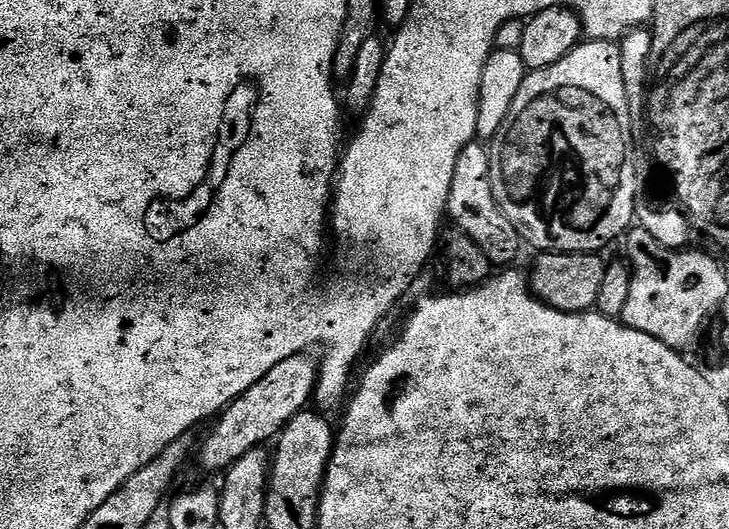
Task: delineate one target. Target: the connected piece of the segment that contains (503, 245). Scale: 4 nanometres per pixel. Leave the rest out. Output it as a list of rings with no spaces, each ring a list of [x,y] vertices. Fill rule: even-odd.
[[[473,142],[462,150],[458,156],[458,166],[454,168],[454,182],[450,184],[450,198],[448,199],[448,212],[456,219],[455,227],[461,232],[465,232],[483,251],[488,254],[488,261],[493,266],[508,266],[522,249],[520,231],[512,225],[510,218],[502,210],[502,206],[496,200],[496,195],[492,189],[493,158],[489,145],[484,142]]]

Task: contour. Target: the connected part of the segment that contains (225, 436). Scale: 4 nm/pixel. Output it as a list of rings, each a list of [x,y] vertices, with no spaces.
[[[301,354],[286,358],[286,362],[278,362],[278,366],[274,366],[274,370],[266,374],[266,378],[254,382],[254,386],[250,386],[246,394],[242,394],[219,413],[216,426],[201,446],[200,443],[198,446],[198,460],[200,456],[200,464],[206,471],[223,473],[234,462],[238,462],[242,454],[275,441],[280,431],[313,403],[318,383],[318,364],[310,357],[311,355]]]

